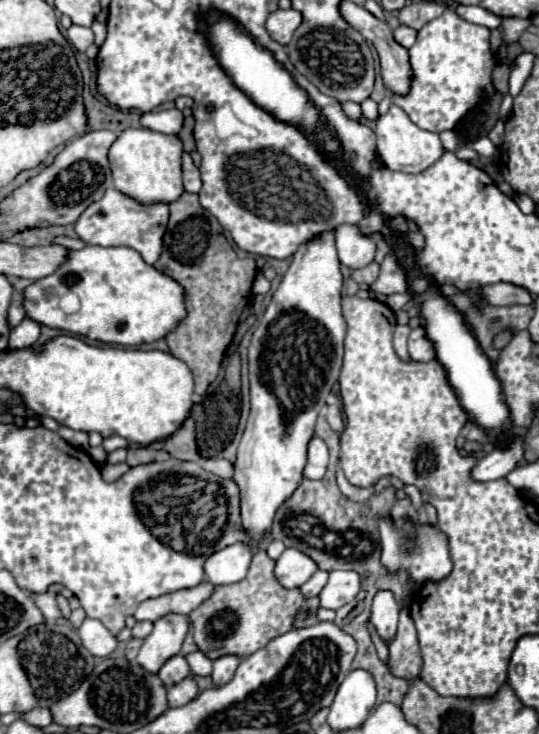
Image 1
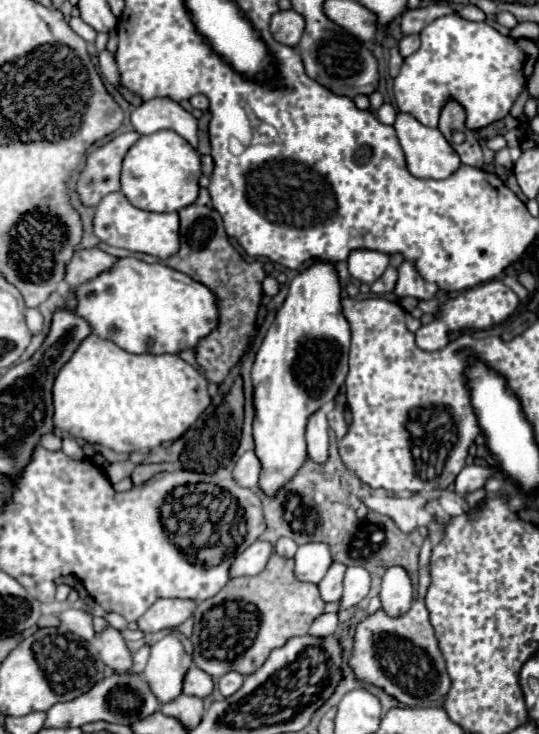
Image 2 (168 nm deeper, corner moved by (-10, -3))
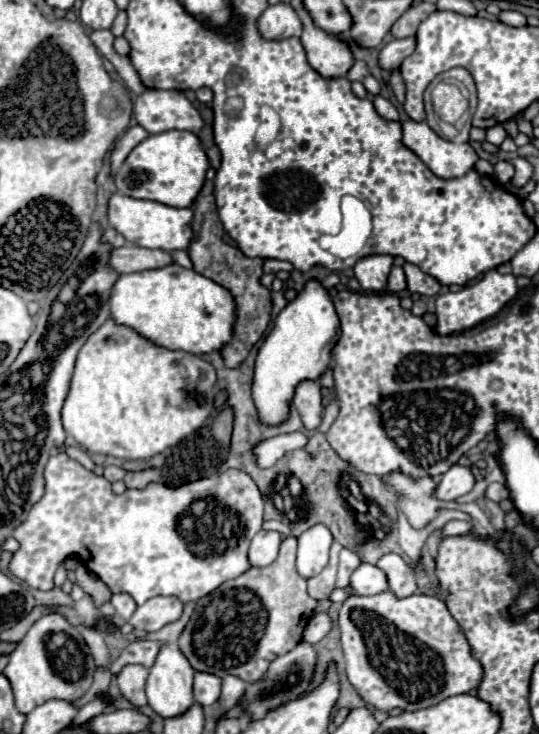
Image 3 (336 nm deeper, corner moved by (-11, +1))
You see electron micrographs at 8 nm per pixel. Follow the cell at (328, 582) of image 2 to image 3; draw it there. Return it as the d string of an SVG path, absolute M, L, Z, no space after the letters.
M344 548L340 552L340 564L338 564L338 578L336 578L336 586L338 588L346 588L350 584L350 576L352 572L362 564L362 560L356 556L356 552Z

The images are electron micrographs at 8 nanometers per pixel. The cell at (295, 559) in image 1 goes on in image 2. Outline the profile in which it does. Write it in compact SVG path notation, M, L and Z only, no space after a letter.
M311 542L311 544L303 544L299 546L297 554L295 554L295 576L301 582L311 582L311 584L319 584L327 572L327 568L331 566L331 554L327 544L319 544L319 542Z

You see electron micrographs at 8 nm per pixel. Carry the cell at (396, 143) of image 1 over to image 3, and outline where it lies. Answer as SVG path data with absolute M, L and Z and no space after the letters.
M406 120L402 124L404 144L438 176L444 180L460 178L470 172L478 160L470 144L458 144L440 138L426 122Z

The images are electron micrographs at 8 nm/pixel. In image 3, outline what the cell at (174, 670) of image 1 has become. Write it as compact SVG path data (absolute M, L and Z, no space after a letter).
M196 672L194 676L194 698L202 706L210 706L220 698L220 688L222 688L222 678L206 674L206 672Z

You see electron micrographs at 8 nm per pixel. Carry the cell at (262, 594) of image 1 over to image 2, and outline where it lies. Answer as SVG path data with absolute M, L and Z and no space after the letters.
M271 554L265 570L257 576L233 578L215 596L195 608L193 626L193 662L209 676L223 676L229 670L241 674L255 672L273 648L283 646L289 638L309 632L309 626L325 610L315 584L299 582L293 574L293 560Z

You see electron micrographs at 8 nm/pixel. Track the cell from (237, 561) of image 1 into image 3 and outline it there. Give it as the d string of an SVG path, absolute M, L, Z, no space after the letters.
M260 530L250 542L250 550L248 550L250 564L252 566L268 566L268 564L272 564L276 560L276 556L278 556L280 542L282 542L280 532Z

